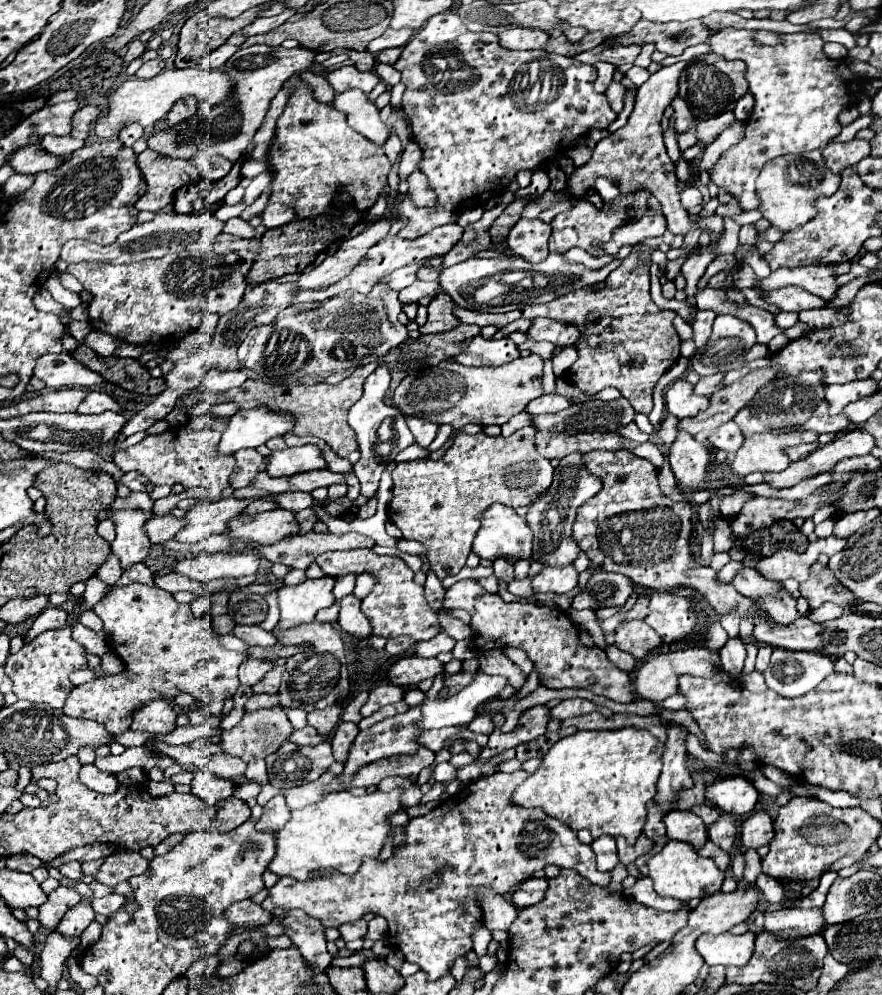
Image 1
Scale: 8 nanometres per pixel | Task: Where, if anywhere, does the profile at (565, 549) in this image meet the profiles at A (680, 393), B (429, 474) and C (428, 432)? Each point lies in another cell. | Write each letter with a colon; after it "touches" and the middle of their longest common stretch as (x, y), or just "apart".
A: apart
B: touches (547, 488)
C: apart

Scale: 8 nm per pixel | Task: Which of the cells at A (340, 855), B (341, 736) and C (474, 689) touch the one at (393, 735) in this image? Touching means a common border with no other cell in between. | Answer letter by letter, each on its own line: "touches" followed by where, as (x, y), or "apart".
A: touches (337, 790)
B: touches (351, 746)
C: touches (419, 718)

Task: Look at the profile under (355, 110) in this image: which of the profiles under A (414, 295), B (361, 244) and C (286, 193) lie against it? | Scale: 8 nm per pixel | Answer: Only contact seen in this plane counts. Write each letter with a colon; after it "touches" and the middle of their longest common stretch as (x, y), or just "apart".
A: apart
B: apart
C: touches (354, 129)

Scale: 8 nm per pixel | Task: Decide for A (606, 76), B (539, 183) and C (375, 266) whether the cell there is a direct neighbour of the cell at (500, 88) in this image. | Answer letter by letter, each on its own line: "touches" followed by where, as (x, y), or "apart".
A: touches (594, 81)
B: touches (539, 166)
C: touches (426, 233)

